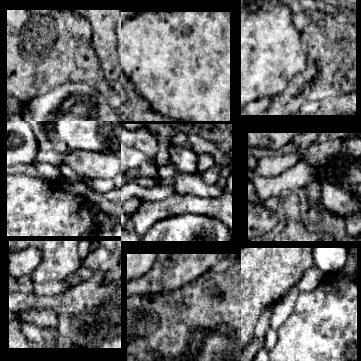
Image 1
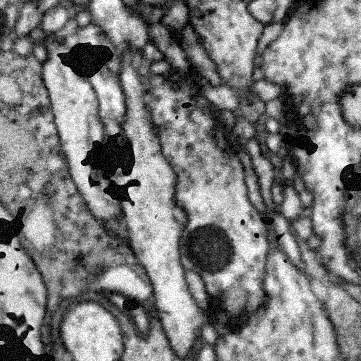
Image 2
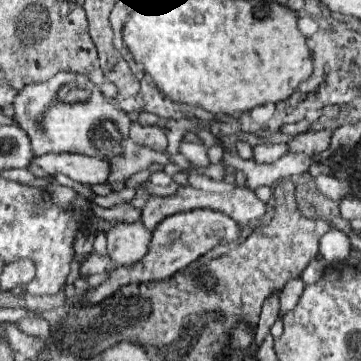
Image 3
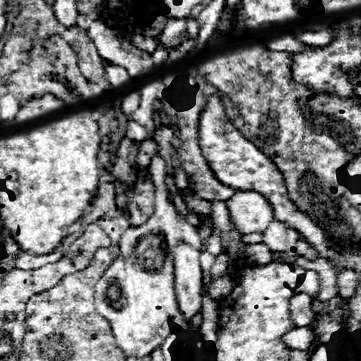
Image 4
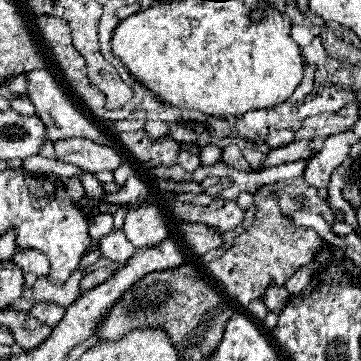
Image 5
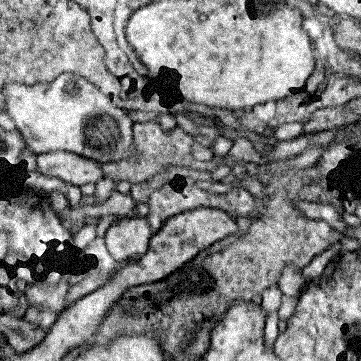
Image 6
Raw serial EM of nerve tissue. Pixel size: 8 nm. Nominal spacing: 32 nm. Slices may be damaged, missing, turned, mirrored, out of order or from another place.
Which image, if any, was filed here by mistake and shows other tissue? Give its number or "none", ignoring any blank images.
2

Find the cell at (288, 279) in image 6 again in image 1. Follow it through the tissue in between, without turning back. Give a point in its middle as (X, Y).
(284, 307)

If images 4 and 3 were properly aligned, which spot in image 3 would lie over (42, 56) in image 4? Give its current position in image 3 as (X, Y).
(346, 71)

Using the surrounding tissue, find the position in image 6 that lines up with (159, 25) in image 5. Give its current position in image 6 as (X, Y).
(168, 18)

